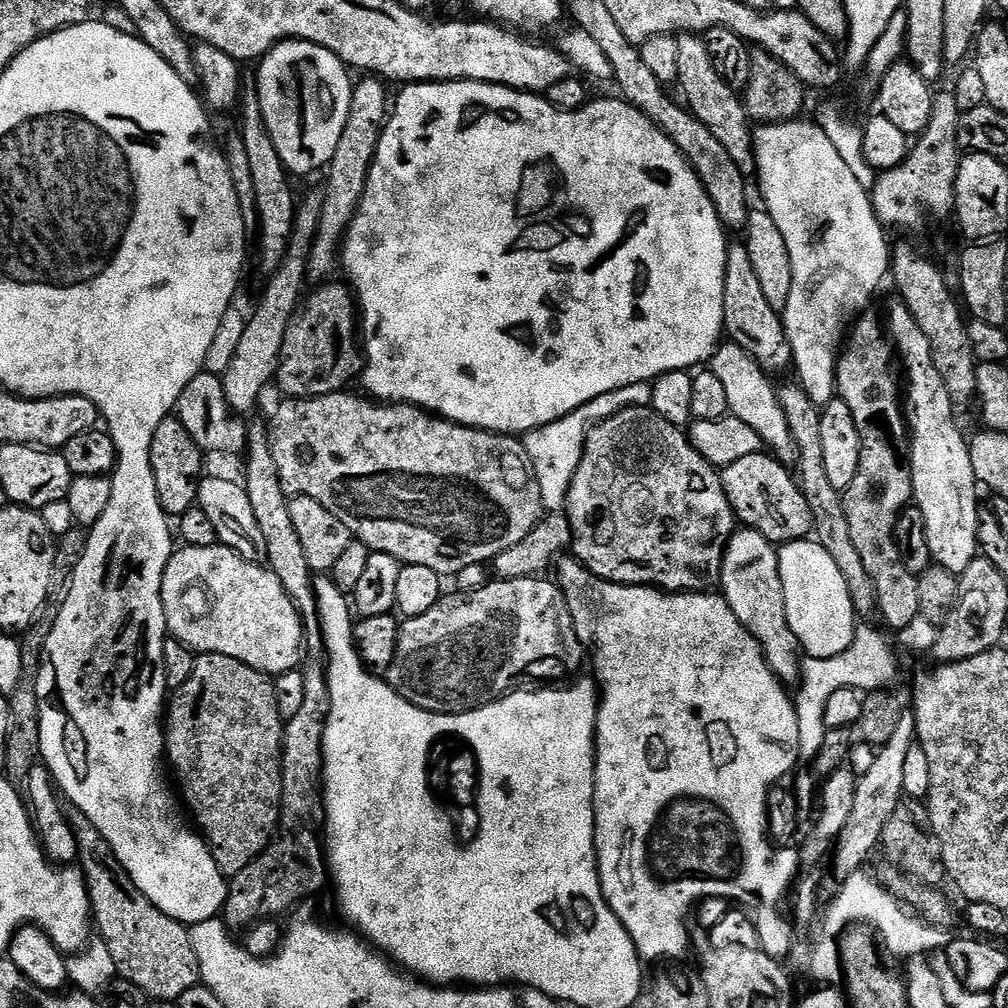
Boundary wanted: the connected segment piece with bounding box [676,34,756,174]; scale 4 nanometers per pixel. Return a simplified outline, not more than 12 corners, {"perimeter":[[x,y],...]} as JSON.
{"perimeter":[[680,34],[683,103],[755,173],[753,121],[696,34]]}

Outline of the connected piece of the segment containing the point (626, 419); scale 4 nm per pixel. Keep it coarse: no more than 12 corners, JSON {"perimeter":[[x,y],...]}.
{"perimeter":[[651,406],[588,431],[563,511],[612,584],[707,592],[738,528]]}

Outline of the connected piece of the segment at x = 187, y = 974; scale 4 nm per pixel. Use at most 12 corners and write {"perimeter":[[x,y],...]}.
{"perimeter":[[86,814],[68,820],[117,977],[153,1001],[201,983],[189,929],[142,895]]}

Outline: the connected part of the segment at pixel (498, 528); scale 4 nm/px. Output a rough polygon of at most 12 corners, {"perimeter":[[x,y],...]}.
{"perimeter":[[345,390],[267,421],[282,490],[442,578],[546,512],[515,435]]}

